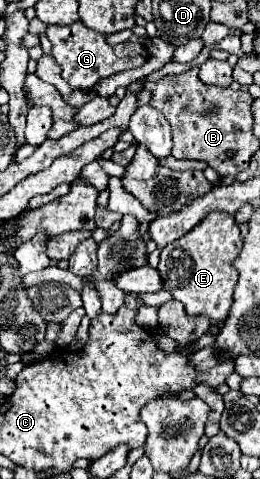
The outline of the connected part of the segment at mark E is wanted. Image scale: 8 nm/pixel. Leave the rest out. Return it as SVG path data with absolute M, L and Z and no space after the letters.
M211 211L187 235L173 243L167 243L161 249L157 271L163 279L163 287L185 305L185 311L189 315L207 315L213 323L225 319L233 301L233 287L239 277L233 261L241 253L241 247L243 237L239 233L235 217L223 211Z

